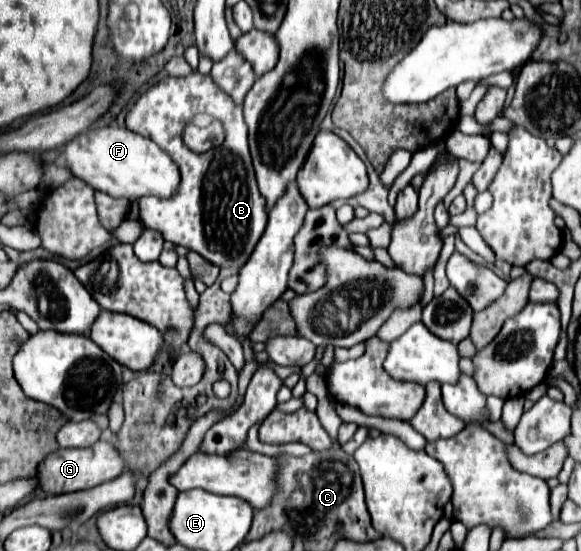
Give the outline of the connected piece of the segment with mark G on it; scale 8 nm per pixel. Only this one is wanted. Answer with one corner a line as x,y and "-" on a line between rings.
100,439
92,447
84,447
84,449
58,449
50,457
46,457
46,461
42,461
42,465
38,467
38,479
42,481
40,489
60,495
60,493
80,491
86,487
90,489
104,481
112,481
124,471
124,467
126,463
120,451
112,443

